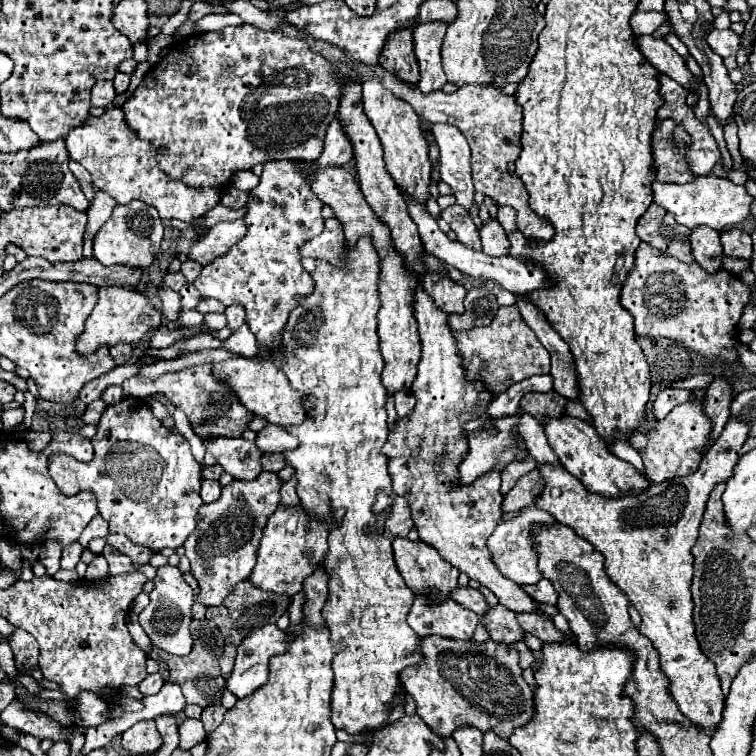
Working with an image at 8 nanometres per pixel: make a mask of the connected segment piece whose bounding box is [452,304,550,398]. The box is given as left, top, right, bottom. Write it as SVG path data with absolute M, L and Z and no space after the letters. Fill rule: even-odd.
M500 306L492 324L486 328L472 328L462 332L452 332L462 356L462 366L470 382L482 382L482 386L496 398L506 392L512 384L530 378L534 374L550 374L550 358L536 334L528 330L526 322L520 318L516 306Z

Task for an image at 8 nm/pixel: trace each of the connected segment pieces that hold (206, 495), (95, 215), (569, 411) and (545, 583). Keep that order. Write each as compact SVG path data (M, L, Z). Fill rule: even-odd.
M202 480L200 498L202 498L206 504L208 504L208 502L214 502L214 500L218 500L220 490L222 490L220 482L216 482L216 480Z
M93 186L94 191L96 192L96 198L92 202L92 206L88 208L88 226L86 226L86 234L94 236L96 230L110 218L114 206L116 206L116 200L106 194L106 192L97 192L98 188Z
M568 400L568 404L566 406L566 414L568 416L579 418L592 424L592 418L590 415L588 415L585 408L579 402L575 403Z
M542 578L536 586L524 586L524 590L528 592L528 596L532 596L536 602L540 604L556 604L558 602L558 592L554 590L552 582Z

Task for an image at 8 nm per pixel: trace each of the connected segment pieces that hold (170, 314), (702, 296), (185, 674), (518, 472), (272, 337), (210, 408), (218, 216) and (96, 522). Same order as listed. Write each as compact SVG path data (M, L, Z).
M160 290L160 300L162 300L162 312L168 320L176 320L180 312L180 296L178 292L170 290Z
M644 242L638 246L634 258L636 262L620 290L620 304L632 314L638 336L678 340L708 358L738 358L734 350L738 342L736 324L752 298L748 284L726 270L708 274L696 262L676 262L676 258L668 258Z
M194 620L192 622L192 636L194 636L194 646L192 652L184 658L176 658L170 654L164 654L162 650L152 648L150 658L154 658L160 664L160 674L166 678L166 682L176 682L182 686L184 698L188 704L198 704L202 708L220 704L222 692L224 692L224 676L220 672L220 656L224 652L224 636L220 634L218 626L212 620Z
M528 456L528 460L514 460L512 464L508 464L502 472L502 486L500 486L500 494L506 496L510 492L510 488L526 474L537 467L536 461L532 456Z
M266 162L260 184L250 192L246 204L246 236L226 256L204 266L202 274L194 280L202 296L216 298L226 306L242 304L246 308L246 324L258 338L260 354L268 354L268 346L280 338L288 314L298 304L298 296L312 292L312 278L300 264L298 246L322 232L324 218L320 210L324 204L308 186L308 172L298 164Z
M212 364L190 366L190 368L176 370L176 372L166 372L156 380L134 376L134 378L128 378L122 384L122 388L124 388L124 396L140 398L140 400L148 398L148 396L156 396L156 394L166 396L176 408L180 408L188 416L190 426L200 440L212 440L218 436L240 438L242 432L248 428L248 422L254 416L246 406L240 404L238 396L232 392L232 388L228 388L218 376L214 376Z
M220 204L220 206L212 208L204 218L194 220L194 226L206 226L206 228L210 228L210 226L222 222L222 220L238 220L238 218L242 218L244 214L246 214L244 208L240 208L240 210L232 210L232 208L226 208L226 206Z
M96 514L92 520L90 520L90 524L84 528L84 532L80 534L80 544L84 546L84 548L88 548L88 542L90 540L94 540L94 538L98 538L98 536L106 536L108 534L108 524L104 522L104 518L100 516L100 514Z

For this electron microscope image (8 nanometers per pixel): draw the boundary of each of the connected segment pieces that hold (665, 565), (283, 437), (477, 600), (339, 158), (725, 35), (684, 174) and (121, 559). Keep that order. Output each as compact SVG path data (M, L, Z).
M730 418L694 474L676 478L676 482L650 484L650 488L638 496L604 498L602 494L584 490L582 482L568 474L560 464L544 466L540 472L546 488L534 502L604 554L604 566L610 580L630 598L642 616L640 634L650 638L660 654L660 666L670 680L670 694L680 712L710 734L714 734L722 720L724 694L716 670L712 662L704 658L694 634L690 594L694 558L690 548L698 538L698 526L712 488L730 480L740 458L738 450L748 440L748 434L748 422Z
M268 424L262 432L258 432L256 444L264 452L278 452L278 454L282 454L282 452L296 450L300 442L296 442L296 438L292 434L288 434L284 428Z
M456 588L456 594L452 594L452 600L464 608L476 612L478 616L484 616L488 612L488 604L486 604L484 596L474 588Z
M336 118L334 122L330 122L328 132L326 132L324 154L312 164L318 164L318 166L342 166L342 164L350 162L354 158L354 150L352 150L352 142L348 142L348 140L350 138L342 130L340 118Z
M712 28L708 32L708 36L706 36L706 42L718 56L726 58L726 56L736 54L736 50L740 46L740 36L736 32L732 32L732 30L716 30L716 28Z
M664 120L652 132L652 156L656 182L686 184L696 178L686 160L686 150L692 144L688 132L674 120Z
M110 544L104 546L104 552L102 556L108 560L108 566L110 566L110 574L116 576L116 574L124 574L128 570L132 570L132 564L128 562L128 556L120 554L116 548L112 548Z

